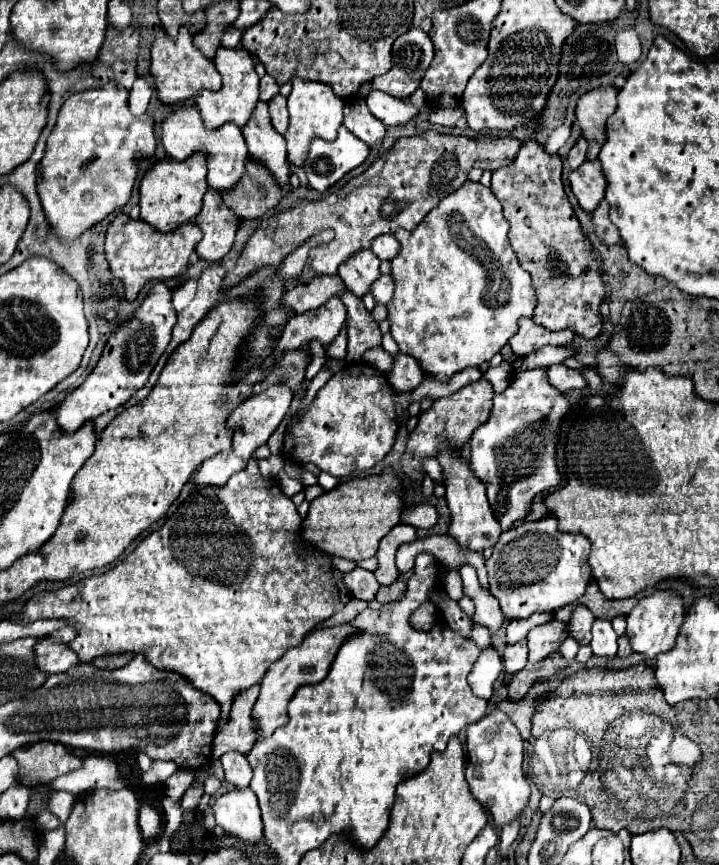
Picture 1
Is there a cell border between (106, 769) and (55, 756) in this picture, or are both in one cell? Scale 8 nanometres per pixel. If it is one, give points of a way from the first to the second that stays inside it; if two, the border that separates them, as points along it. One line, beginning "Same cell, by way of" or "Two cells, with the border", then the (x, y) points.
Two cells, with the border (44, 787), (48, 782), (58, 778), (58, 776), (63, 776), (68, 774), (68, 772), (81, 768), (83, 760)

